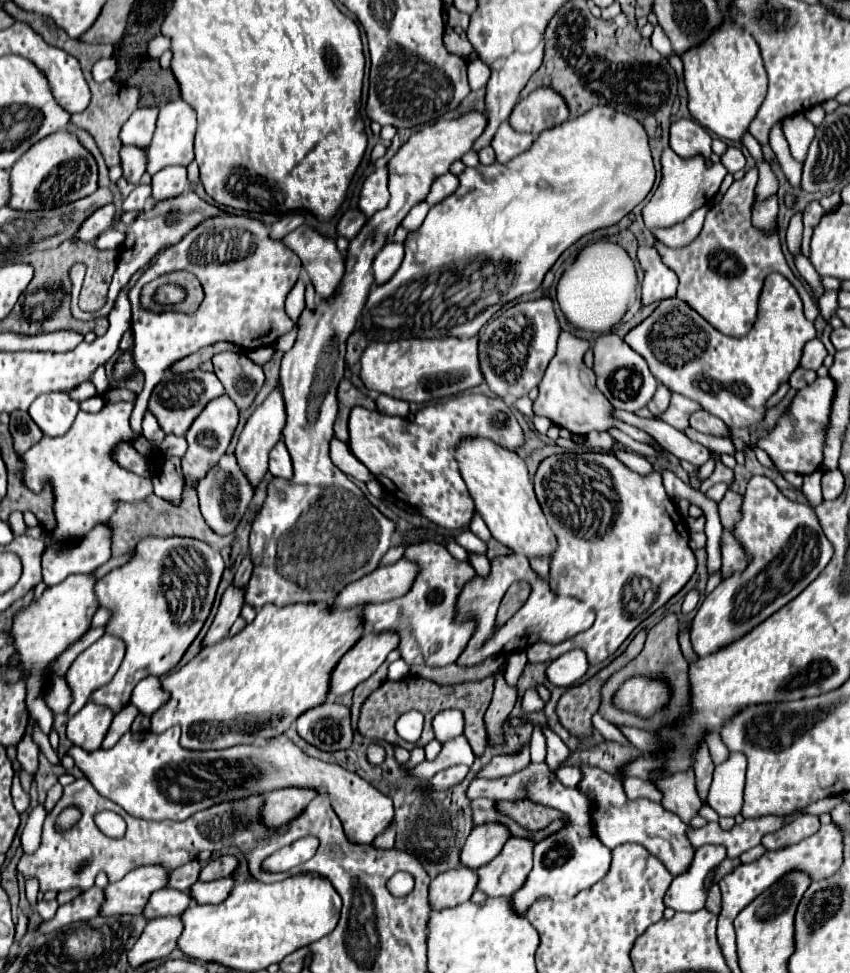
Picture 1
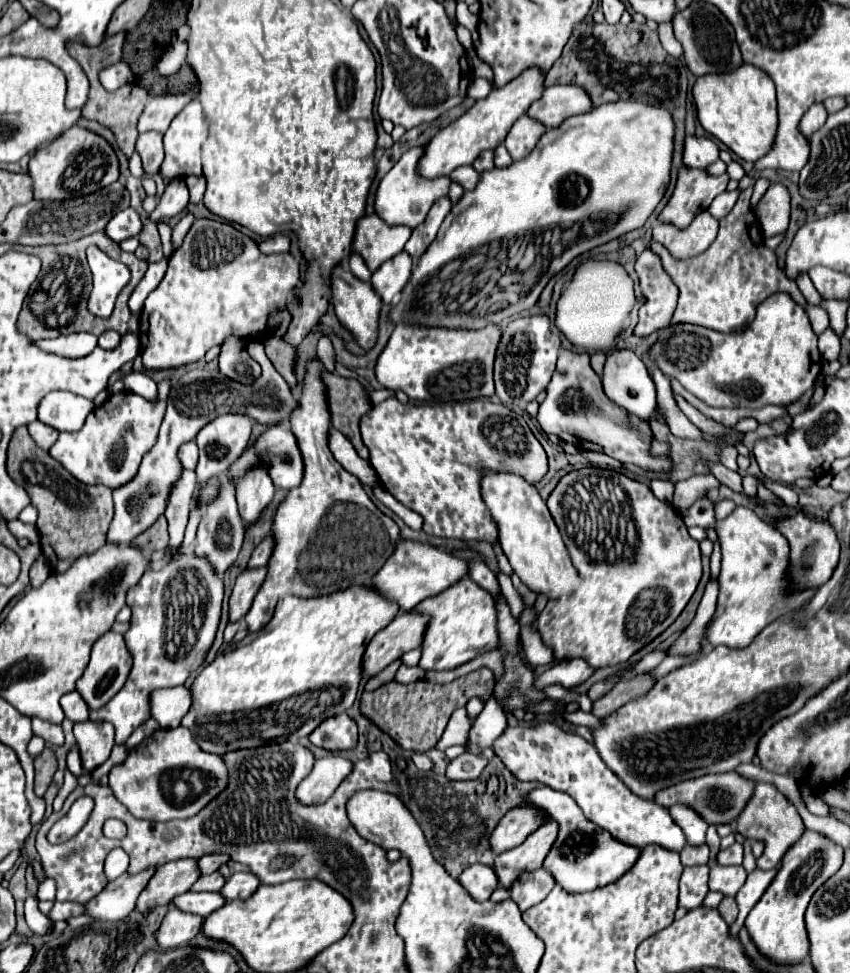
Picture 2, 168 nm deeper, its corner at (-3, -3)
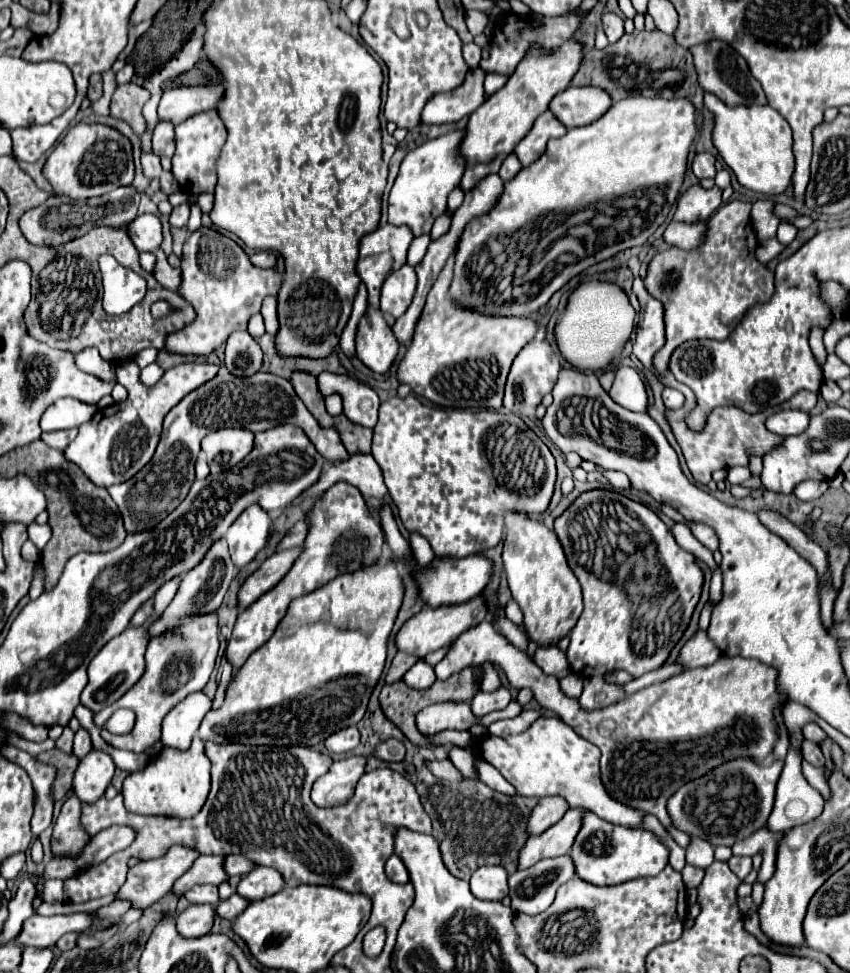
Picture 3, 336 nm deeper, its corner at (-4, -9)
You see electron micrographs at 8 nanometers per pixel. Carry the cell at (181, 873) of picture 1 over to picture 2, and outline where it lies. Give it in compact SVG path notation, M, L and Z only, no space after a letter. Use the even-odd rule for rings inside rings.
M204 855L198 859L198 869L200 869L200 875L208 875L212 871L216 871L222 863L226 863L230 857L226 855Z

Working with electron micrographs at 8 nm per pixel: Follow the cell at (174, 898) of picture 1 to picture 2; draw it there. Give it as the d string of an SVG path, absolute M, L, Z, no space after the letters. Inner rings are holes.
M186 891L180 897L174 897L170 905L176 909L184 909L184 913L196 913L200 917L210 915L214 909L220 909L226 901L222 899L220 893L196 893L196 891Z

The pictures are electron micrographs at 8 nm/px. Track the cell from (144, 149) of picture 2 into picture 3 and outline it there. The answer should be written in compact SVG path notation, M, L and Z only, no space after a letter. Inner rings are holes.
M159 121L153 131L153 153L157 157L173 157L175 153L175 125L169 121Z

